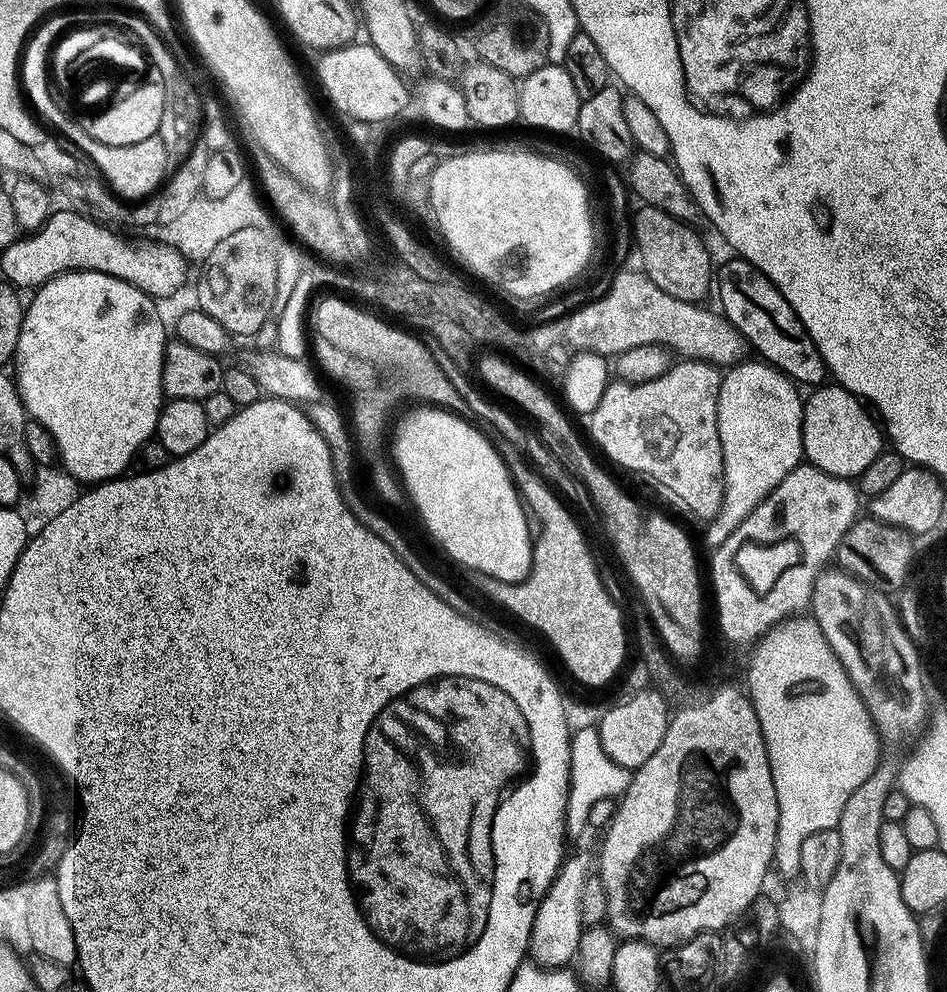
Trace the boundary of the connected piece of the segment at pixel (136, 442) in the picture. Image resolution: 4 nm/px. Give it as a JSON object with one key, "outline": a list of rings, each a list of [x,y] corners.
{"outline":[[[64,272],[53,280],[47,280],[35,289],[33,301],[30,302],[28,308],[24,309],[24,321],[14,357],[16,388],[24,403],[24,411],[28,413],[31,419],[37,420],[45,427],[50,438],[56,444],[59,467],[71,475],[73,479],[79,481],[81,485],[95,486],[103,484],[106,480],[114,480],[125,475],[133,463],[136,451],[147,440],[153,439],[160,410],[166,403],[164,387],[162,386],[165,343],[166,329],[158,318],[157,301],[153,297],[147,296],[142,290],[138,290],[130,282],[119,280],[110,274],[102,274],[101,272]]]}

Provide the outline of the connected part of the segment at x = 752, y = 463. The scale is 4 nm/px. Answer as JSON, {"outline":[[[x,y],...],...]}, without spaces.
{"outline":[[[761,360],[746,361],[739,361],[729,367],[720,381],[716,421],[723,454],[723,496],[719,510],[707,521],[704,542],[710,550],[722,546],[730,534],[772,492],[774,486],[803,461],[804,439],[801,426],[804,421],[804,398],[798,392],[799,387],[784,372],[770,364]]]}

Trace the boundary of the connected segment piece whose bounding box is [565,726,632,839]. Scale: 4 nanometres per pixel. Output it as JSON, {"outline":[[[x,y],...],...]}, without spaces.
{"outline":[[[595,726],[573,731],[570,742],[571,770],[565,812],[565,835],[572,839],[583,834],[596,804],[608,798],[617,799],[624,794],[632,781],[632,772],[606,754],[602,749],[600,731]]]}

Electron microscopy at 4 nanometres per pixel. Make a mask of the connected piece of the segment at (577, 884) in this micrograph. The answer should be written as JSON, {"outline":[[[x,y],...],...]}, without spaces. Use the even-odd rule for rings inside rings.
{"outline":[[[582,856],[567,857],[561,864],[548,892],[540,900],[535,912],[534,926],[529,940],[529,957],[540,967],[567,967],[579,948],[584,925],[581,914],[581,898],[584,884],[590,875],[588,862]]]}

